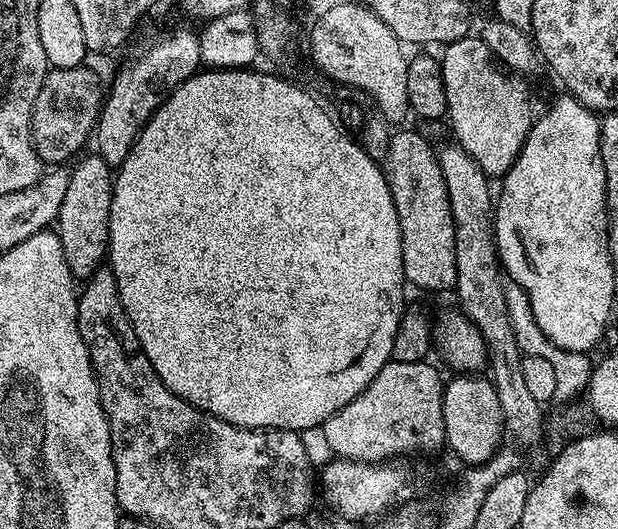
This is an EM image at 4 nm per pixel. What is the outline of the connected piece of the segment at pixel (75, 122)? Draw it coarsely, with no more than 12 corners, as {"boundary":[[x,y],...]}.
{"boundary":[[49,67],[32,107],[45,165],[71,161],[93,135],[99,74]]}

